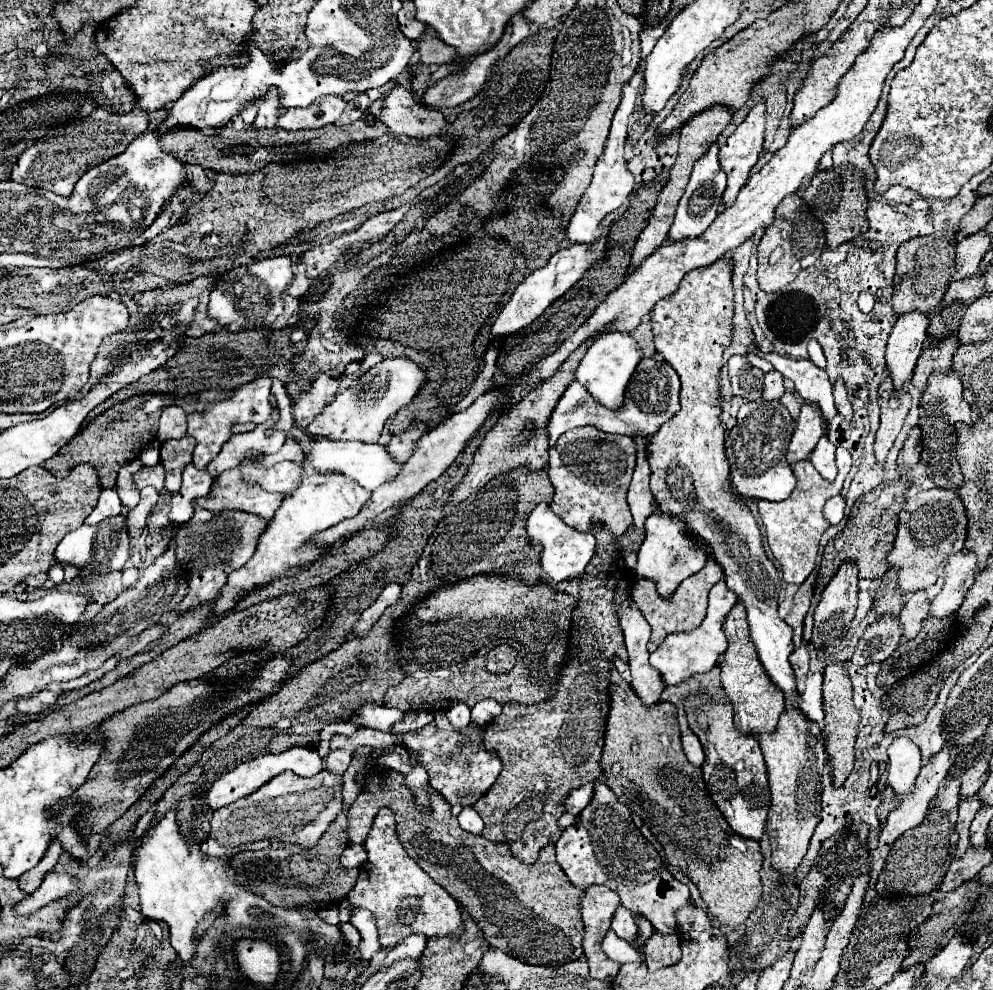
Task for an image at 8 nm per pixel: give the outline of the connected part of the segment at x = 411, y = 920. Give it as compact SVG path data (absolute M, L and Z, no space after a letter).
M382 808L376 818L374 824L364 840L364 848L366 848L366 862L360 866L360 878L354 886L352 892L348 892L348 900L354 906L362 906L368 908L374 916L376 916L376 926L378 926L378 940L380 946L384 950L394 948L400 940L404 940L410 934L424 934L424 936L452 936L458 938L464 932L464 920L462 920L462 912L458 902L440 886L436 884L402 848L400 840L396 838L396 828L394 828L394 814L388 808Z

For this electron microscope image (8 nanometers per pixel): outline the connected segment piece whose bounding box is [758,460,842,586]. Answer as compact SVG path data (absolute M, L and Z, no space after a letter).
M800 460L796 462L796 488L792 494L782 500L782 502L768 502L768 500L758 500L758 512L766 528L766 540L768 546L778 560L782 568L782 578L790 584L802 584L808 574L814 570L816 554L818 554L818 542L822 534L828 530L828 522L822 516L822 506L824 502L842 490L842 474L836 478L834 484L828 484L812 466L810 460Z

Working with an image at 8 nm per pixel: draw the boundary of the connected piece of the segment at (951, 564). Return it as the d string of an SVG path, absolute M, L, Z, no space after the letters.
M952 554L944 566L944 586L942 590L932 598L928 614L934 618L946 618L958 610L958 606L964 600L966 590L976 578L976 558L972 554Z

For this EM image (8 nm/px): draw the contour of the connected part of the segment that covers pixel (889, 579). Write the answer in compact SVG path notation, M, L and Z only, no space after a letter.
M888 570L882 578L880 588L874 594L872 612L876 614L876 618L896 616L900 612L900 606L902 606L902 596L904 594L896 590L896 574L892 570Z

